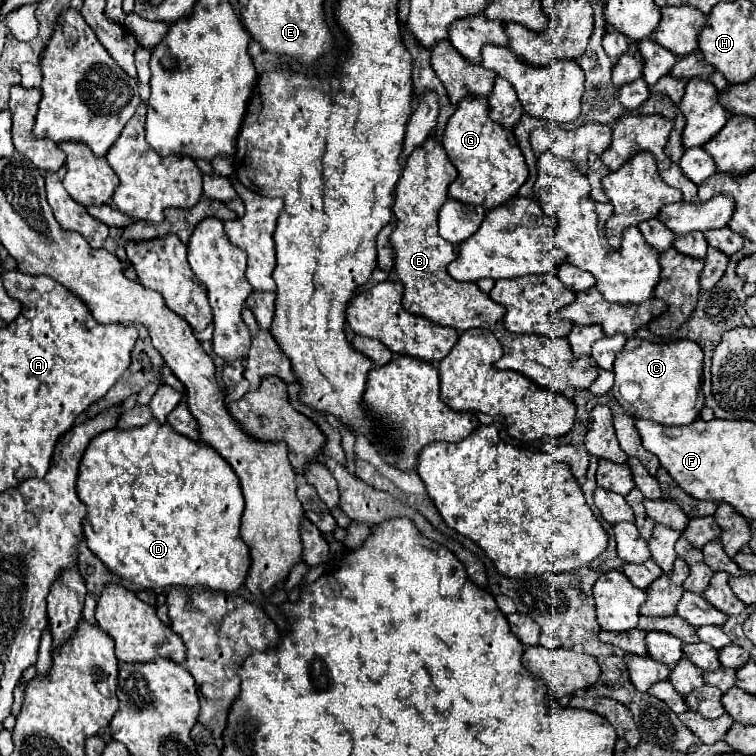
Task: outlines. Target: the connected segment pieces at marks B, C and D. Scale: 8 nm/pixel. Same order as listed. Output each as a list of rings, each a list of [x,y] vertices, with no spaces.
[[[434,136],[424,146],[416,148],[414,154],[404,164],[402,178],[398,180],[398,186],[396,186],[396,202],[394,202],[394,208],[392,208],[394,216],[400,218],[400,220],[396,224],[396,230],[390,236],[390,242],[394,246],[394,262],[396,262],[394,270],[398,274],[398,280],[404,284],[402,304],[410,314],[432,318],[434,324],[450,326],[450,328],[456,328],[458,332],[464,332],[464,330],[470,330],[470,328],[488,328],[488,330],[494,330],[498,336],[502,336],[502,334],[506,334],[506,330],[502,330],[504,308],[500,304],[496,304],[486,292],[482,292],[478,288],[478,284],[458,282],[446,272],[448,262],[456,258],[456,248],[454,248],[454,244],[446,242],[438,234],[438,210],[448,200],[448,186],[454,182],[454,178],[456,178],[456,168],[448,160],[446,150],[434,140]]]
[[[614,334],[600,338],[600,342],[592,346],[592,358],[604,370],[614,368],[616,380],[612,392],[630,416],[648,418],[664,426],[684,426],[700,416],[700,410],[704,406],[700,378],[704,354],[696,342],[676,340],[668,344],[654,344],[640,338],[626,340],[624,334]]]
[[[150,420],[146,426],[140,426],[136,430],[108,430],[100,436],[96,436],[90,446],[86,448],[84,456],[82,456],[82,464],[80,464],[80,474],[78,474],[78,482],[76,482],[76,490],[80,500],[88,506],[88,514],[84,520],[84,538],[88,548],[106,564],[106,568],[120,576],[126,578],[142,588],[166,588],[166,586],[208,586],[214,590],[222,590],[222,592],[236,592],[248,576],[250,570],[250,548],[248,544],[242,542],[240,538],[240,518],[244,512],[244,498],[242,498],[242,490],[238,484],[238,478],[234,474],[234,470],[228,466],[228,462],[224,462],[224,458],[220,458],[220,454],[216,454],[216,450],[208,444],[198,444],[190,438],[184,438],[182,434],[176,434],[168,424],[160,426],[156,420]]]

